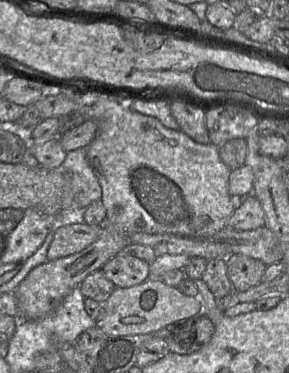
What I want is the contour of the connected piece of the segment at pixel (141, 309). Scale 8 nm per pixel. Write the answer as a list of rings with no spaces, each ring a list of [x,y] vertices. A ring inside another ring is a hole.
[[[149,278],[128,288],[115,287],[104,307],[106,317],[98,325],[108,337],[155,333],[163,328],[191,320],[202,313],[199,298],[183,294],[178,287],[165,284],[161,278]]]

